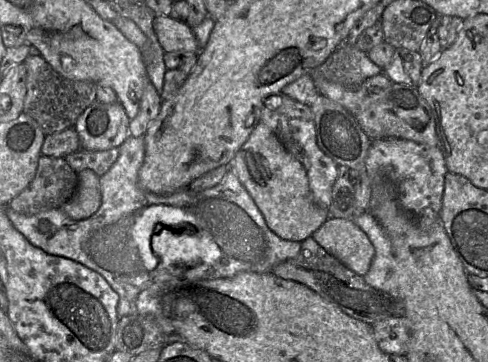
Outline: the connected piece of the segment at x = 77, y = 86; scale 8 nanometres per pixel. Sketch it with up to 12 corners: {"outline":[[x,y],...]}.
{"outline":[[28,54],[23,112],[45,135],[73,127],[96,100],[64,78]]}

